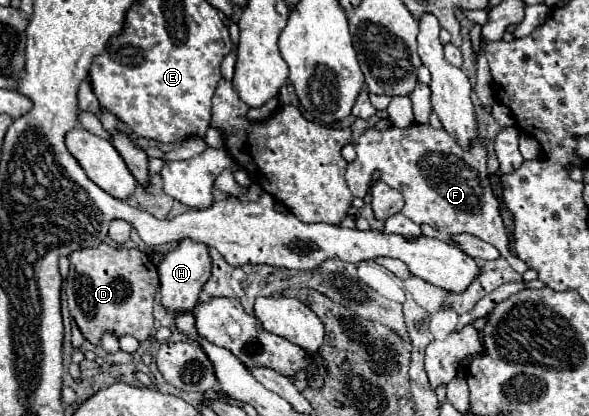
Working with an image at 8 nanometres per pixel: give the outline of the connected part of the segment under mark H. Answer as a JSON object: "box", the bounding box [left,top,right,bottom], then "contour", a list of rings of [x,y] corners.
{"box":[157,238,211,312],"contour":[[[183,238],[179,246],[169,252],[163,262],[157,266],[159,270],[159,282],[161,282],[161,302],[167,310],[171,312],[183,312],[183,310],[193,310],[199,302],[199,292],[203,290],[205,282],[211,276],[211,256],[209,248],[201,242],[195,242],[191,238]]]}

